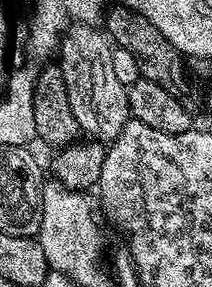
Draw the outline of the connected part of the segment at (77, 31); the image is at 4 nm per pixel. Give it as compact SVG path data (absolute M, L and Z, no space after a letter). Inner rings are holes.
M92 24L69 26L61 34L58 47L58 65L66 84L66 96L70 96L74 120L78 120L81 131L89 139L105 144L111 144L130 120L128 87L118 81L114 72L110 60L113 49L107 33Z

